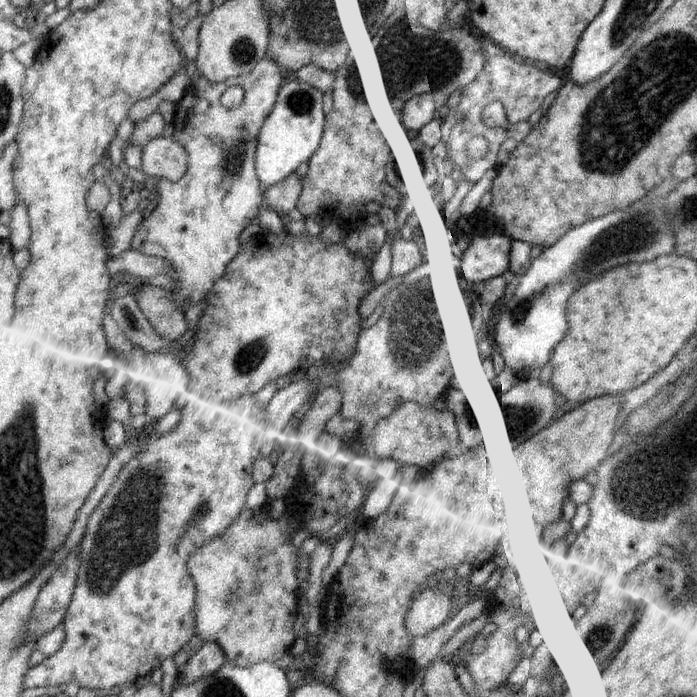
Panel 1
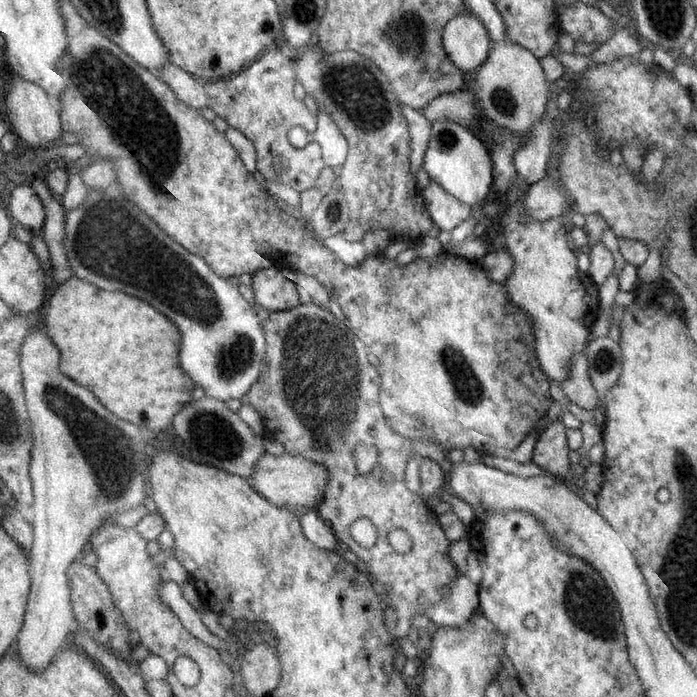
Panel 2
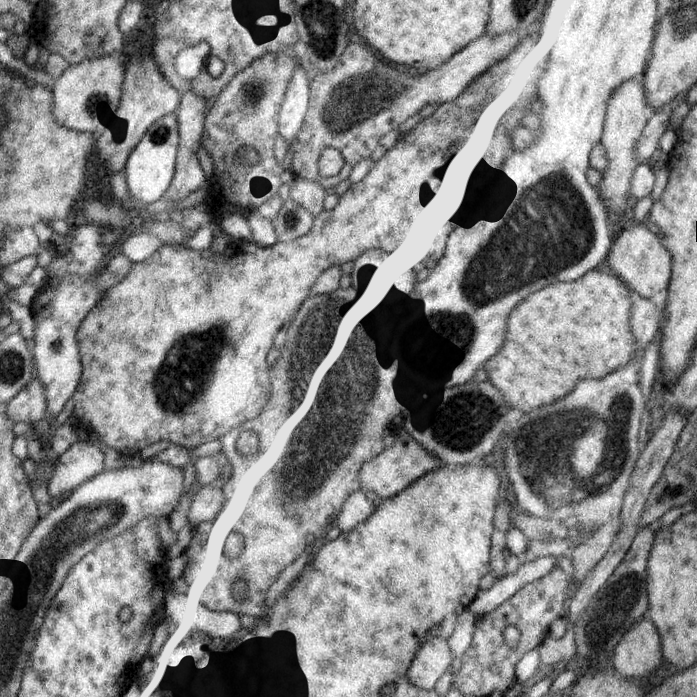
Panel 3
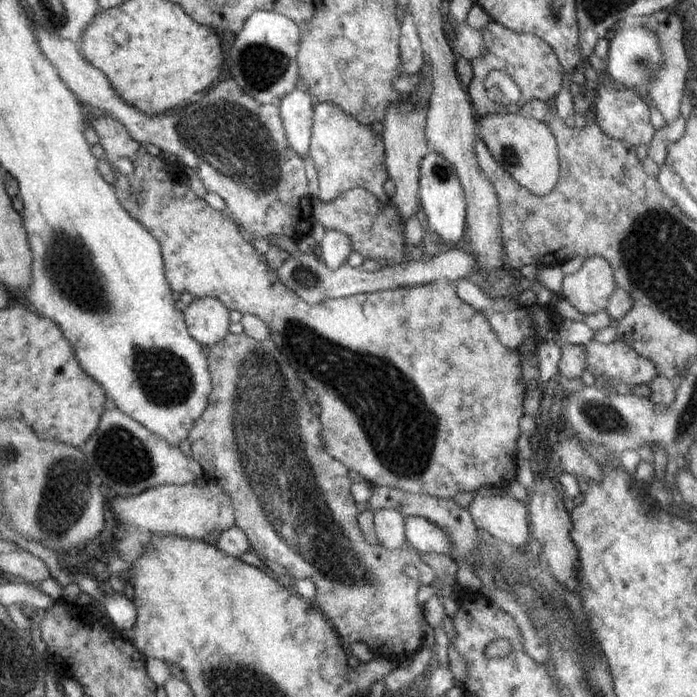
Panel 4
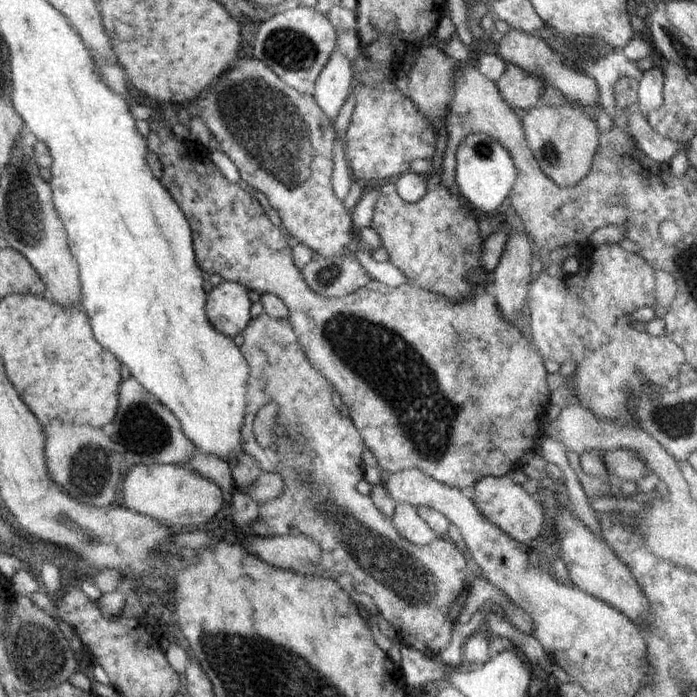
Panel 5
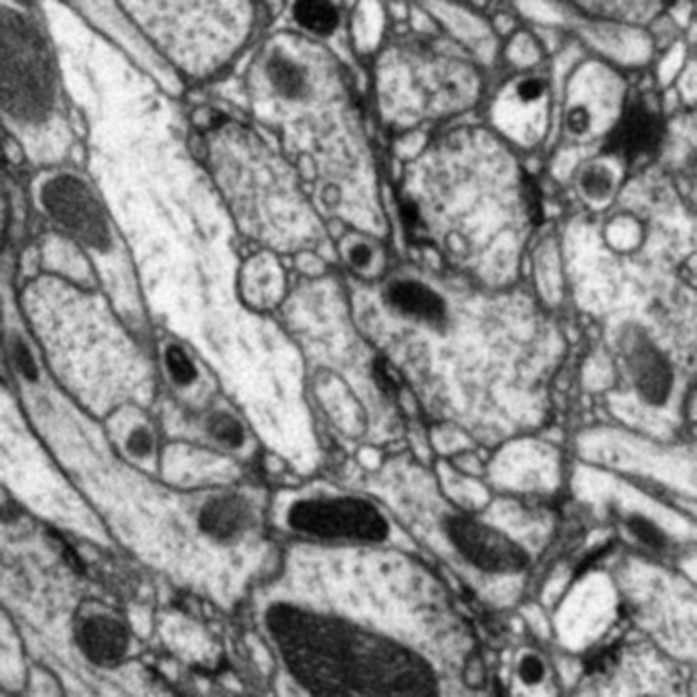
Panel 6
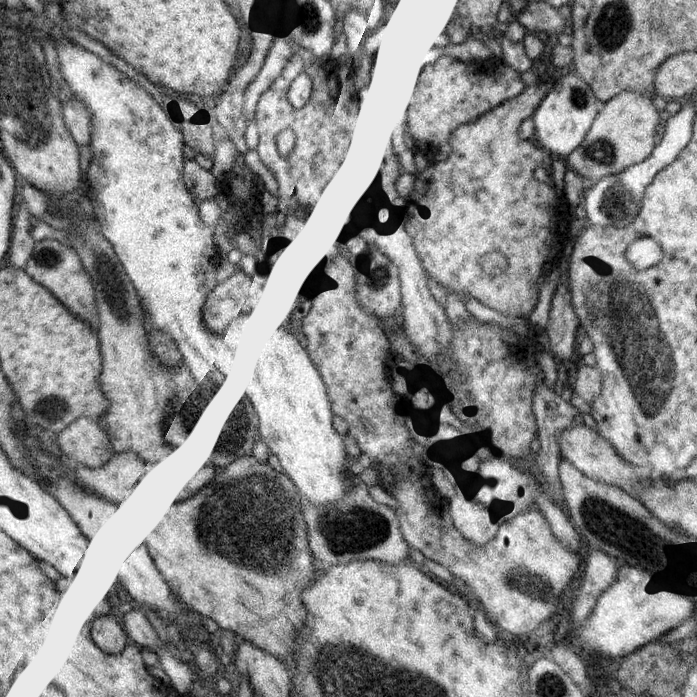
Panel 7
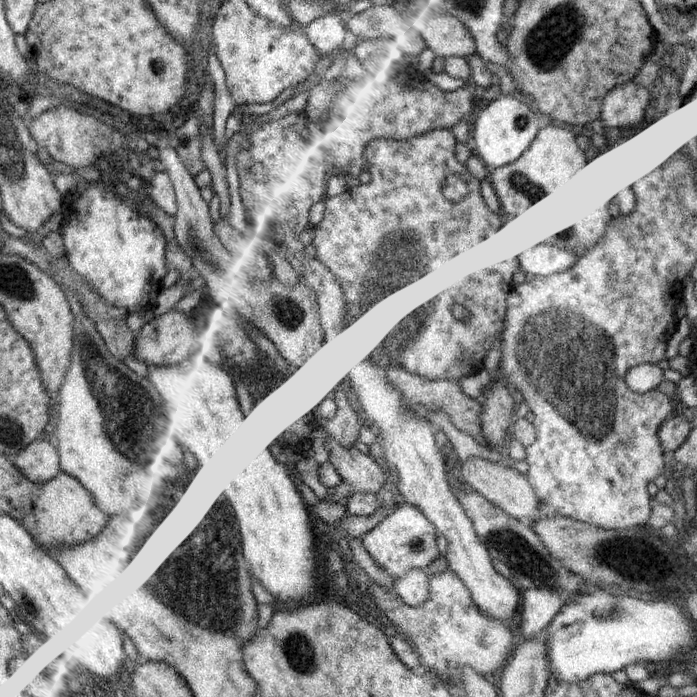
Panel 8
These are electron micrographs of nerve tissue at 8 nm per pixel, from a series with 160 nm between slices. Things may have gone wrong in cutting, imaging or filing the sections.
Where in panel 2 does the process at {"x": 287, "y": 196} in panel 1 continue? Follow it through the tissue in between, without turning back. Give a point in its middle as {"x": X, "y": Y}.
{"x": 446, "y": 212}

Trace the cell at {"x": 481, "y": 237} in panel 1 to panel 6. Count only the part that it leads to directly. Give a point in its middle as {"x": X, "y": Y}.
{"x": 263, "y": 279}

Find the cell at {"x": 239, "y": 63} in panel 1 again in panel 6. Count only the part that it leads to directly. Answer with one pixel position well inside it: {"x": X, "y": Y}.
{"x": 596, "y": 94}

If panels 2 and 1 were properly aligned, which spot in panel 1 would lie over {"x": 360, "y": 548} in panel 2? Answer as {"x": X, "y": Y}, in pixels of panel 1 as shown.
{"x": 348, "y": 498}

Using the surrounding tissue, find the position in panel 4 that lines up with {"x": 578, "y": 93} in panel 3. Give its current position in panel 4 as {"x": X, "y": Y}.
{"x": 27, "y": 125}

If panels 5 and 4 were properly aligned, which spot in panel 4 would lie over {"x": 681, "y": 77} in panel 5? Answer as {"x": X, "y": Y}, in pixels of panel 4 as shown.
{"x": 648, "y": 89}

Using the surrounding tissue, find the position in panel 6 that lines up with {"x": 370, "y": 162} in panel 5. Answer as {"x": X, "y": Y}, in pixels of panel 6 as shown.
{"x": 401, "y": 118}

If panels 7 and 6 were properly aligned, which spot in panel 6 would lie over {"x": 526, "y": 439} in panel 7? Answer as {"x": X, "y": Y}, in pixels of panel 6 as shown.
{"x": 517, "y": 427}

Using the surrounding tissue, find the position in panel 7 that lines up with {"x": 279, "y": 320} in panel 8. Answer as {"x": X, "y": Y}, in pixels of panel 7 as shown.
{"x": 360, "y": 307}

